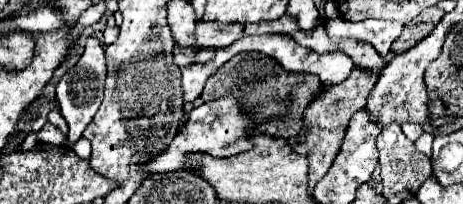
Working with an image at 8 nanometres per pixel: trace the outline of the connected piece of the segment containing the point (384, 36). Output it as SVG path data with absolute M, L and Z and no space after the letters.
M343 18L327 20L327 34L333 40L359 38L361 42L369 42L381 56L387 56L393 40L397 40L401 32L403 32L401 22L385 22L385 20L347 22Z

